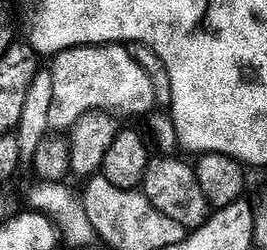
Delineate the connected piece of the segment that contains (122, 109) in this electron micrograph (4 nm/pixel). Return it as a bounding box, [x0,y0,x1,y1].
[49,45,158,131]

